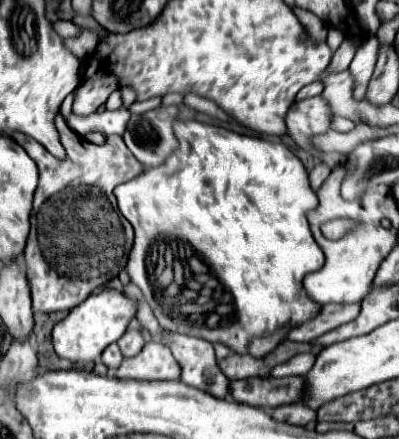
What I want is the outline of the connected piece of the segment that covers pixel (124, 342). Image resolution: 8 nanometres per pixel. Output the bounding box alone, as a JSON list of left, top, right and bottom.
[118,329,144,359]

